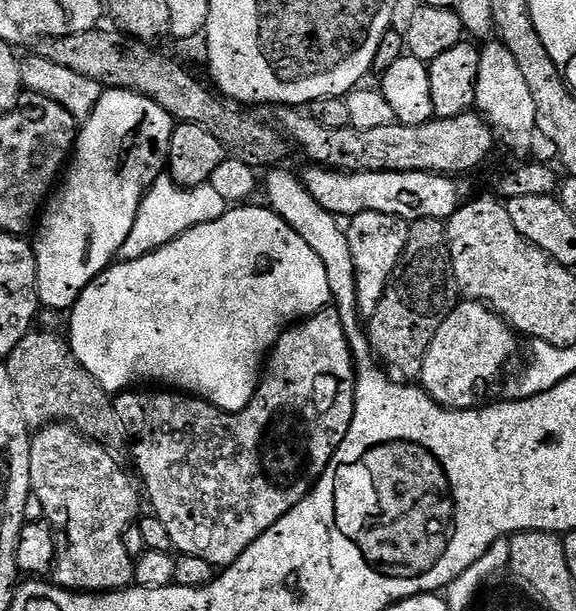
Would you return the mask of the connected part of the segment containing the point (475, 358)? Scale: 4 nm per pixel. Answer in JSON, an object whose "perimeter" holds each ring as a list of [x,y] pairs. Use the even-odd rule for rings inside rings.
{"perimeter":[[[461,300],[450,311],[450,315],[442,323],[442,327],[438,327],[438,331],[424,356],[422,371],[418,378],[419,384],[424,392],[429,393],[444,409],[471,409],[477,404],[476,396],[479,395],[480,388],[483,385],[501,380],[498,371],[494,371],[494,365],[488,367],[488,363],[484,359],[486,357],[486,347],[490,347],[492,341],[494,341],[494,357],[500,357],[500,361],[507,359],[511,362],[515,358],[516,340],[518,340],[516,330],[503,317],[493,313],[488,306],[482,304],[481,301]]]}

